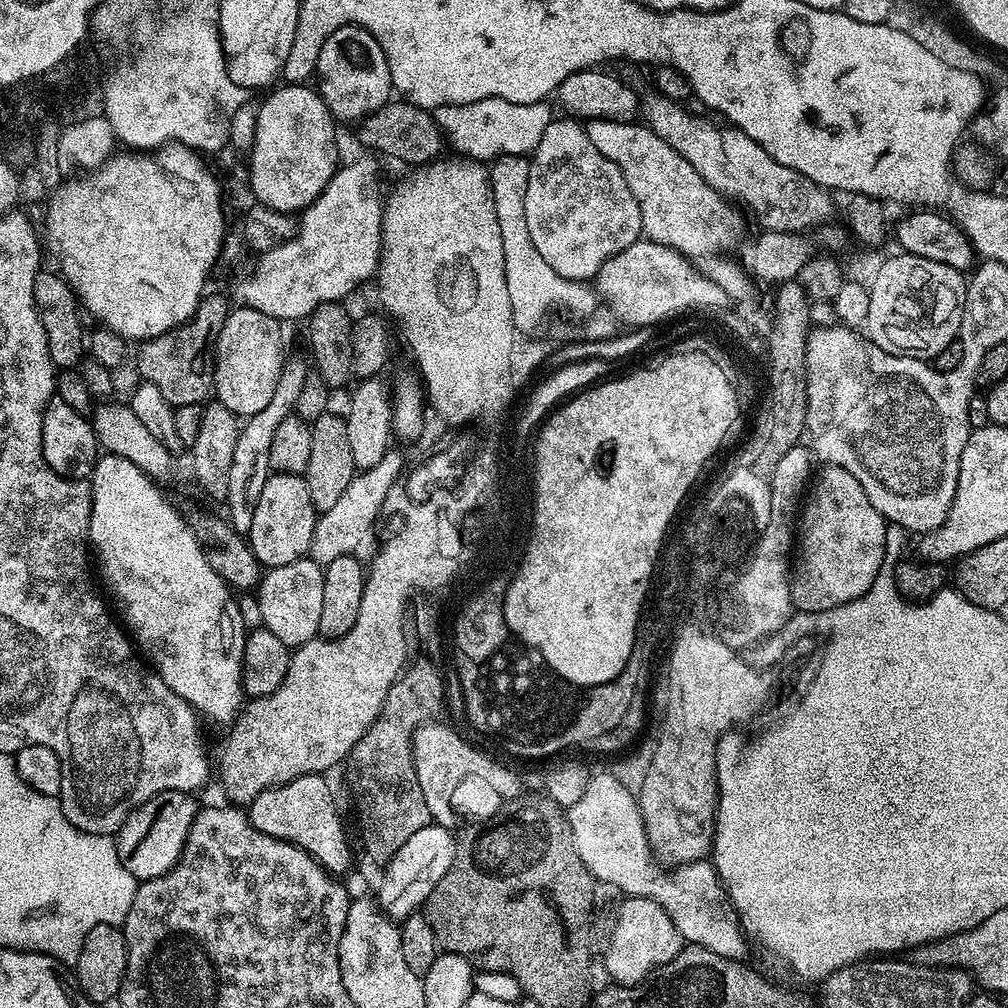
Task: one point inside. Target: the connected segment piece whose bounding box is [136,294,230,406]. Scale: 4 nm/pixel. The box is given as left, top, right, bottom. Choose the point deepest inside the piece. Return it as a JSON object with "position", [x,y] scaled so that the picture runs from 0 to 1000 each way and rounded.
{"position":[180,360]}

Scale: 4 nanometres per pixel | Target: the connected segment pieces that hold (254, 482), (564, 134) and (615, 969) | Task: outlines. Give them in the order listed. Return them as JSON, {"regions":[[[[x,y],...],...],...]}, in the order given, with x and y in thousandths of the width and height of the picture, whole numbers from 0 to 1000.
{"regions":[[[[290,352],[283,356],[280,371],[276,371],[276,384],[272,386],[267,401],[256,407],[256,411],[245,414],[238,422],[232,454],[228,457],[228,475],[224,477],[221,495],[221,499],[226,500],[225,519],[230,521],[233,528],[244,530],[248,526],[248,518],[252,518],[252,502],[256,502],[260,482],[264,482],[268,471],[268,438],[272,438],[272,427],[276,427],[285,413],[291,412],[296,393],[300,391],[300,383],[304,383],[308,376],[308,361],[305,356],[302,357]]],[[[549,117],[527,152],[526,182],[522,184],[522,224],[526,227],[526,240],[530,240],[534,252],[542,256],[542,261],[554,273],[563,278],[583,280],[602,258],[636,237],[637,208],[633,208],[633,200],[629,192],[625,192],[617,169],[585,141],[582,126],[574,118],[559,118]]],[[[620,890],[612,903],[599,940],[599,958],[616,979],[638,975],[652,959],[668,952],[679,939],[677,929],[659,901],[649,892]]]]}

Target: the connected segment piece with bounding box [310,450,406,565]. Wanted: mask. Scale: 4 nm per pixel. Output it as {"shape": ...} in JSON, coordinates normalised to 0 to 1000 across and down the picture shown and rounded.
{"shape":[[[386,446],[375,462],[354,467],[347,482],[343,482],[343,490],[339,490],[334,500],[327,502],[327,506],[314,515],[308,545],[309,555],[322,561],[331,558],[331,554],[350,551],[354,547],[352,544],[364,534],[365,527],[374,523],[381,507],[383,490],[387,490],[387,482],[397,475],[402,464],[400,450]]]}

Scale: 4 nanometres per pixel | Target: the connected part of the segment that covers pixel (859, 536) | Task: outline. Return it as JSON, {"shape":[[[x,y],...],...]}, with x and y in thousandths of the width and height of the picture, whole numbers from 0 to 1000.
{"shape":[[[826,460],[814,463],[814,465],[814,468],[813,465],[813,467],[809,469],[808,479],[805,481],[804,487],[797,497],[796,511],[792,516],[792,539],[788,544],[788,566],[785,568],[786,602],[791,608],[796,607],[796,609],[822,607],[824,603],[830,603],[836,599],[842,599],[845,595],[850,595],[852,591],[857,590],[857,588],[865,582],[865,578],[874,570],[873,563],[876,564],[878,563],[877,535],[879,534],[879,517],[877,512],[871,510],[871,506],[867,506],[867,502],[863,502],[863,494],[859,494],[859,486],[855,486],[855,482],[851,482],[851,474],[847,474],[847,470],[843,470],[843,466],[835,466]]]}

